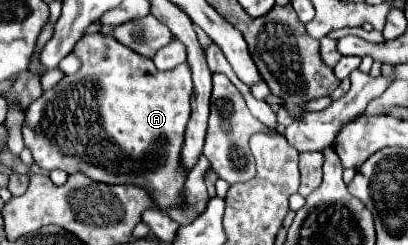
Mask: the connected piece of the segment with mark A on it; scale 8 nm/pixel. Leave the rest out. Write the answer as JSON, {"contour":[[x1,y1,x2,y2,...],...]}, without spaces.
{"contour":[[84,34,74,46,74,56,82,64,80,70,74,76,62,78,54,90,44,92,24,110,22,138,34,162,42,170,60,168,68,174,82,172,104,184,138,184,138,188,149,190,162,212,176,208,178,202,184,204,184,182,188,172,182,172,182,140,190,120,190,66,180,64,174,70,162,72,150,58,138,56,138,52,118,44,112,34]]}

